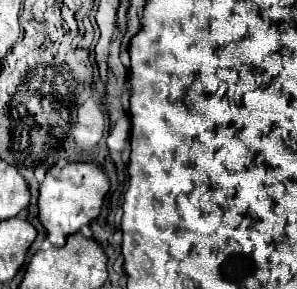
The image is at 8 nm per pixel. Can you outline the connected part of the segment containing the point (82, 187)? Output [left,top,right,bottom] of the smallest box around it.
[38,163,110,247]

